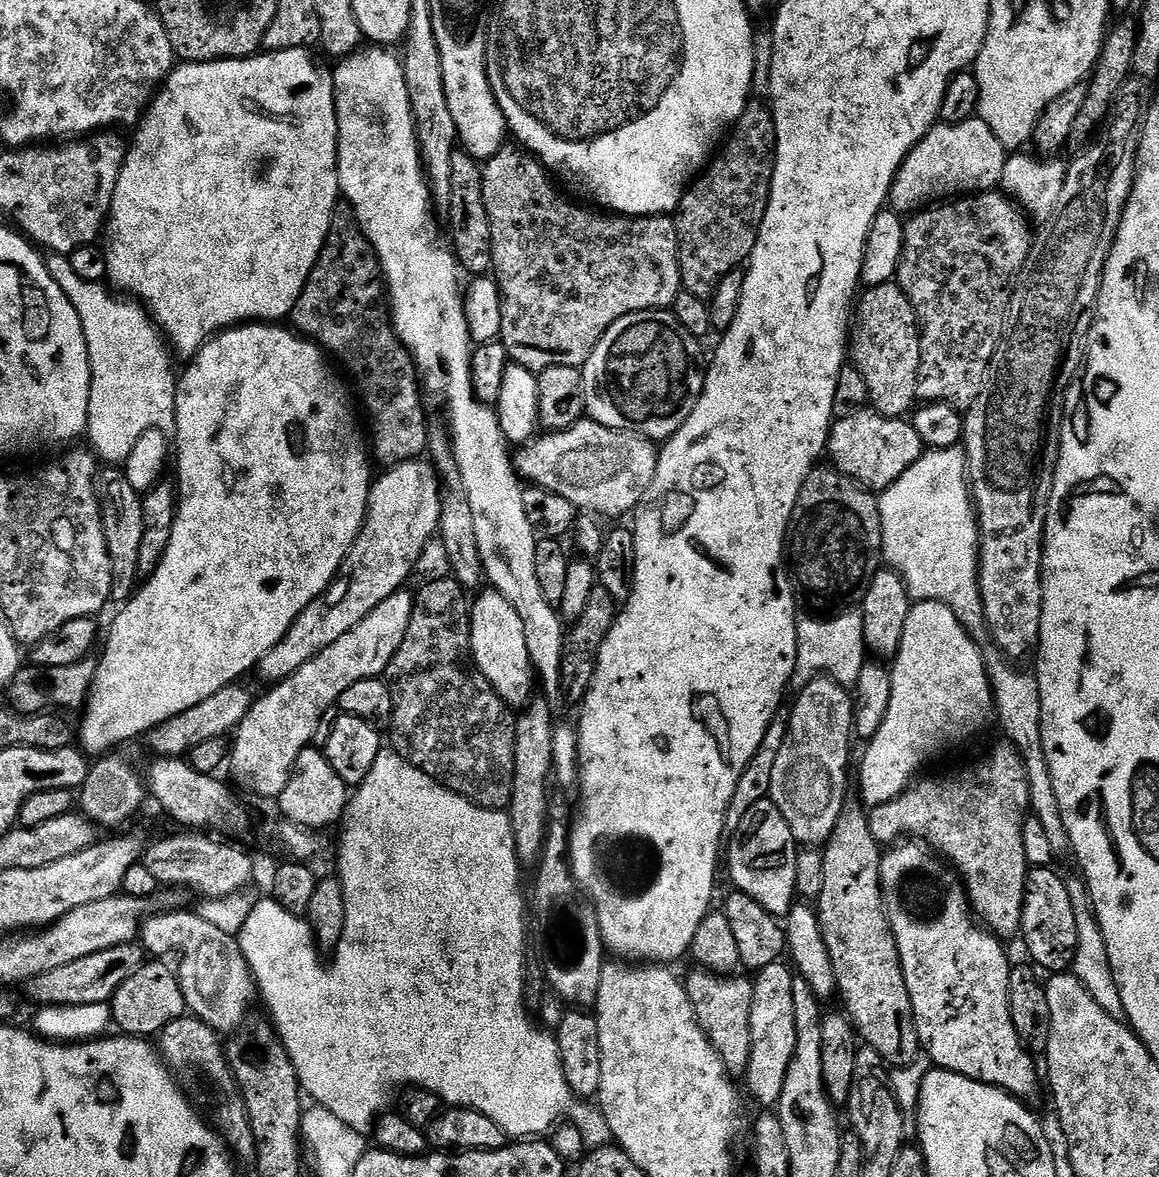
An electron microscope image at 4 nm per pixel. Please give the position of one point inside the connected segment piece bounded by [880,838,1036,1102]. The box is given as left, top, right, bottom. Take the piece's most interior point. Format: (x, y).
(956, 972)

